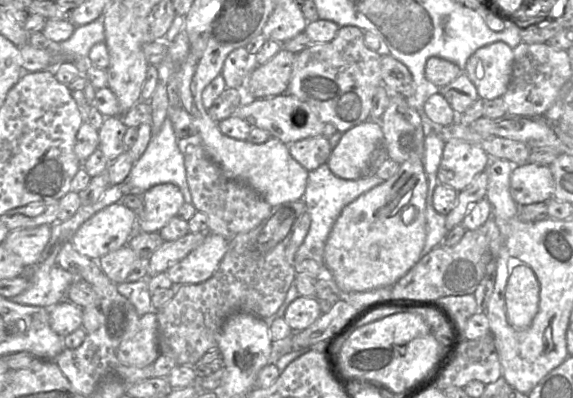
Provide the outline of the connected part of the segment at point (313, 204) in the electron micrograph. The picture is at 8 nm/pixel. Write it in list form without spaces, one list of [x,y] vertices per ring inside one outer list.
[[[323,163],[317,169],[309,171],[306,190],[302,200],[307,205],[307,212],[310,214],[311,223],[308,234],[299,247],[294,261],[301,262],[305,259],[313,259],[319,264],[324,265],[325,244],[343,208],[382,182],[384,180],[375,174],[367,174],[364,177],[353,180],[339,178],[331,172],[327,163]]]

